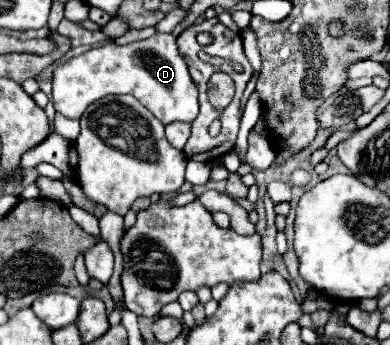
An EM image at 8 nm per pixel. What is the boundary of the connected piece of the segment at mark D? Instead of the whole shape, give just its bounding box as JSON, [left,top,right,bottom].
[52,34,198,126]

